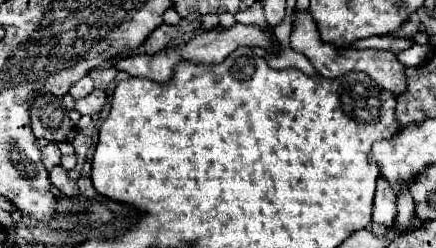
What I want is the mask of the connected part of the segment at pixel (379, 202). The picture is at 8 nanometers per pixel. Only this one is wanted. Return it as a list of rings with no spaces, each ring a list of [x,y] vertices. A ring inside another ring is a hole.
[[[379,177],[373,203],[373,223],[389,227],[393,225],[395,217],[397,217],[397,195],[393,195],[393,187],[389,187],[387,179]]]

